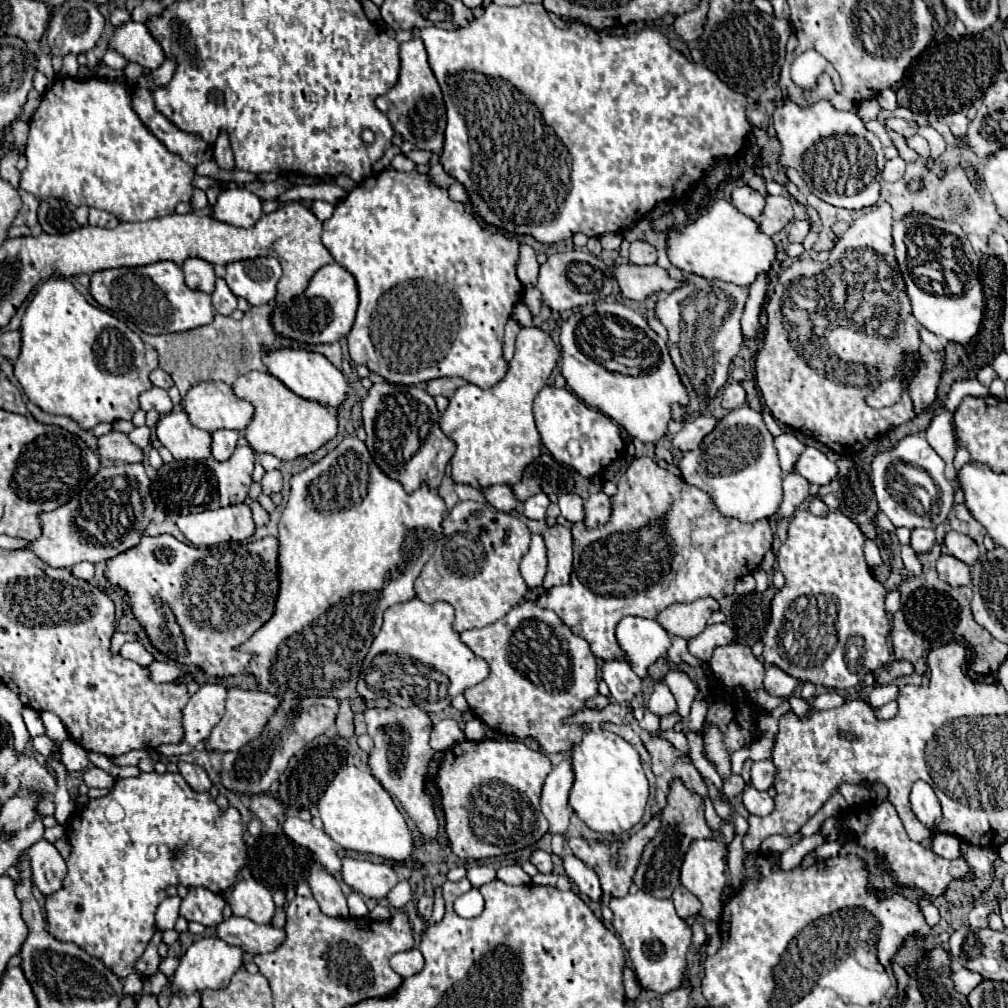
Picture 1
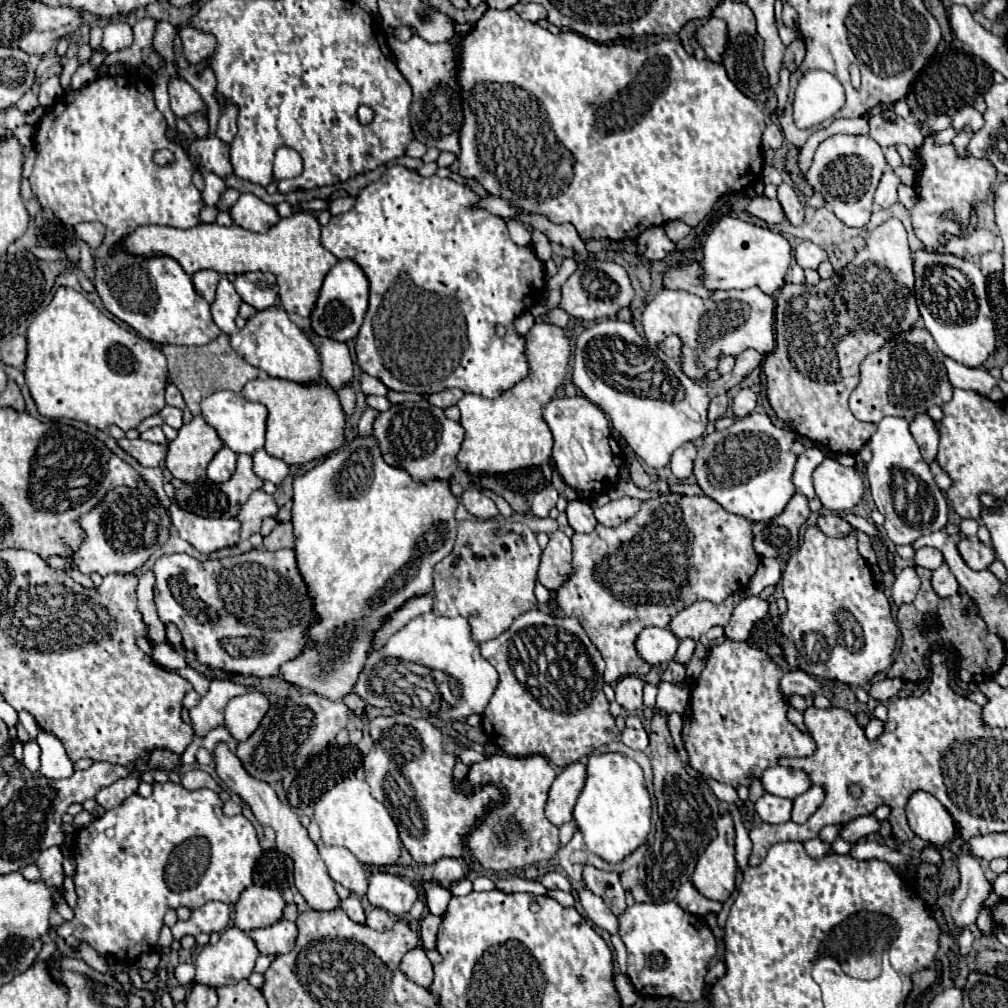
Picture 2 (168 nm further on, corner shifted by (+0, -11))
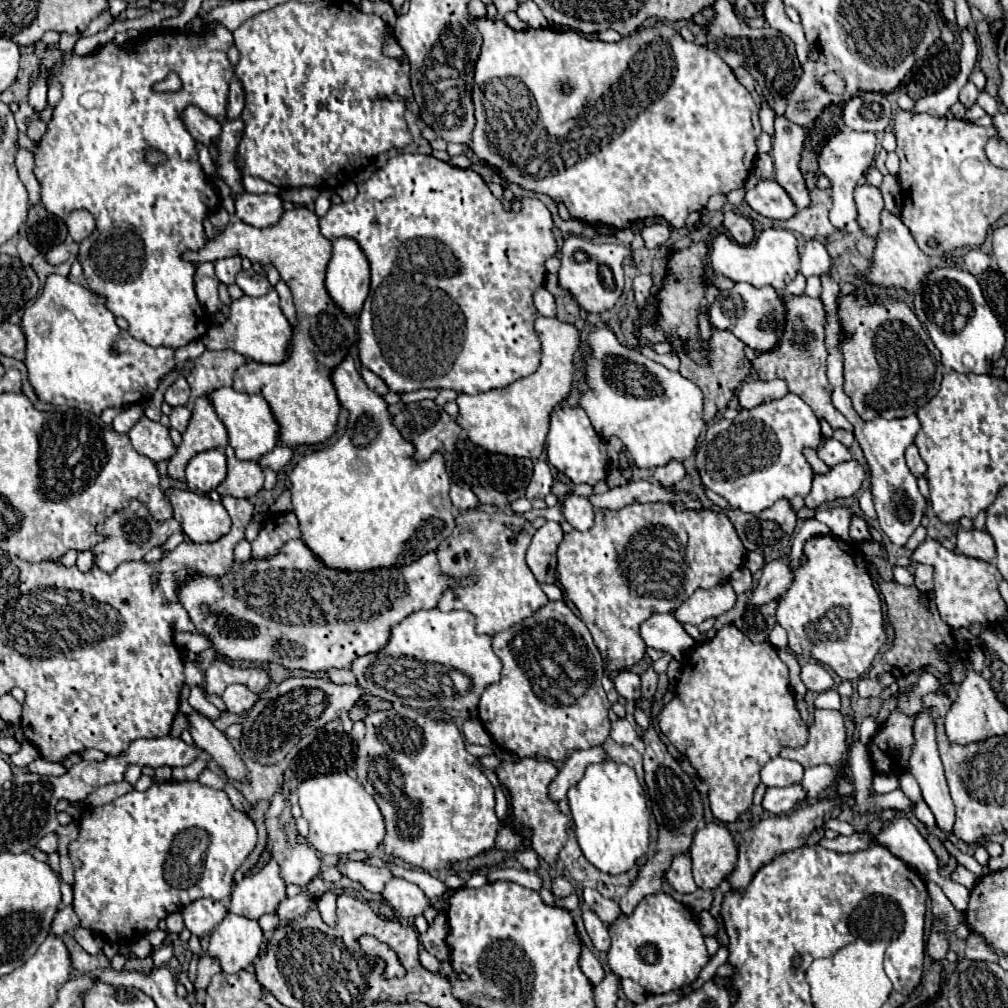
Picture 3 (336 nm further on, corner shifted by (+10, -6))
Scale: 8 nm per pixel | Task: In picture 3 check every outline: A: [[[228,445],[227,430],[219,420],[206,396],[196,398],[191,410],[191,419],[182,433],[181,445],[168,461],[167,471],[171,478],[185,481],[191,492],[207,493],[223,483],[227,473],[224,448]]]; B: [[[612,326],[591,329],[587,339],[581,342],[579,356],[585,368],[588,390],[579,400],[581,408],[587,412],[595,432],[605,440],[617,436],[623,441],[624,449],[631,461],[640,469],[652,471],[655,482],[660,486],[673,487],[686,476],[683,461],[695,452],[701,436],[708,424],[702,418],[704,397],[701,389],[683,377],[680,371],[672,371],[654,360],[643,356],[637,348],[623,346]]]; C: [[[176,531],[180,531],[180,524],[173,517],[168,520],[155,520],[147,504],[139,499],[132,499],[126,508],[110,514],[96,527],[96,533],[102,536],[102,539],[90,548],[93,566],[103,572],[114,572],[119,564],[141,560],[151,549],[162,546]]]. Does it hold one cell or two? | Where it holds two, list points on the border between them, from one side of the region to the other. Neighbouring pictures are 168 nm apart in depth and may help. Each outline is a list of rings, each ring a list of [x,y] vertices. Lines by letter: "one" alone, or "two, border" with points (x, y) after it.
A: two, border (223, 449), (221, 447), (213, 447), (199, 451), (186, 464), (184, 480)
B: two, border (682, 461), (673, 458), (651, 470)
C: one

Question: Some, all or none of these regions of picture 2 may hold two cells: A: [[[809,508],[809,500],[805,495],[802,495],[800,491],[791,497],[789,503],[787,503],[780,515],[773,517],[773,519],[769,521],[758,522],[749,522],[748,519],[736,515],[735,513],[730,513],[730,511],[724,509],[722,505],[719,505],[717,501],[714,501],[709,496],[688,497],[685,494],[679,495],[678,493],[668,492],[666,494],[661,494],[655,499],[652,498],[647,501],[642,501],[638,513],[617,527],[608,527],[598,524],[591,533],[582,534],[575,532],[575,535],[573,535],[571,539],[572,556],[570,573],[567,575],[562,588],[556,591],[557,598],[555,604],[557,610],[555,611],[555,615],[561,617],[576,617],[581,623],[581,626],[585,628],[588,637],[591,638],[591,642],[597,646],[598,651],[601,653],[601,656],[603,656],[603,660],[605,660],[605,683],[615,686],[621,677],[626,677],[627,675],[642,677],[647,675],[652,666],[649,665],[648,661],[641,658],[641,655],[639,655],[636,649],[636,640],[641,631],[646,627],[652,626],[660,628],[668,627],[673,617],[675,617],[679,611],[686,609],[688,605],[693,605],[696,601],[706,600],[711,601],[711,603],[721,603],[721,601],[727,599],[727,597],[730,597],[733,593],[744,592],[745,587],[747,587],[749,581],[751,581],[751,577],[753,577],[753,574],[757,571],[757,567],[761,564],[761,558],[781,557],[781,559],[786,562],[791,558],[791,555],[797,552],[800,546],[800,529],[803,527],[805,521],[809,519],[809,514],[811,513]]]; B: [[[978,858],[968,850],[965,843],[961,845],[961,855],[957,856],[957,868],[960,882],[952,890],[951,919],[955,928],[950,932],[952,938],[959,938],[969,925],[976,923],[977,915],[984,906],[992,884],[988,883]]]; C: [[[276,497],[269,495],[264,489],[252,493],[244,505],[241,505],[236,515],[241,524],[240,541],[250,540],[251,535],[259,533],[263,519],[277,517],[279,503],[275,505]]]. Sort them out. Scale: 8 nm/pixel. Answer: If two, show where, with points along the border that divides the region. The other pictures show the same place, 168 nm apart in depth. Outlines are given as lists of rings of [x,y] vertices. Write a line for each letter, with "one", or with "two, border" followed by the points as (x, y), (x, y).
A: two, border (751, 522), (752, 546), (760, 558)
B: one
C: one

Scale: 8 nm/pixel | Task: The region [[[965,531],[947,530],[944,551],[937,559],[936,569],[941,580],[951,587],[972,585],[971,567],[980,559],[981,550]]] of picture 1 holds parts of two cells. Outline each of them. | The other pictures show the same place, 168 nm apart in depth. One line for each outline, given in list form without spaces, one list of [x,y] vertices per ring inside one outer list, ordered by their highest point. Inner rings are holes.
[[[947,530],[944,536],[944,551],[972,567],[980,559],[981,550],[970,534],[965,531]]]
[[[943,551],[936,563],[937,574],[951,587],[972,585],[971,567]]]

